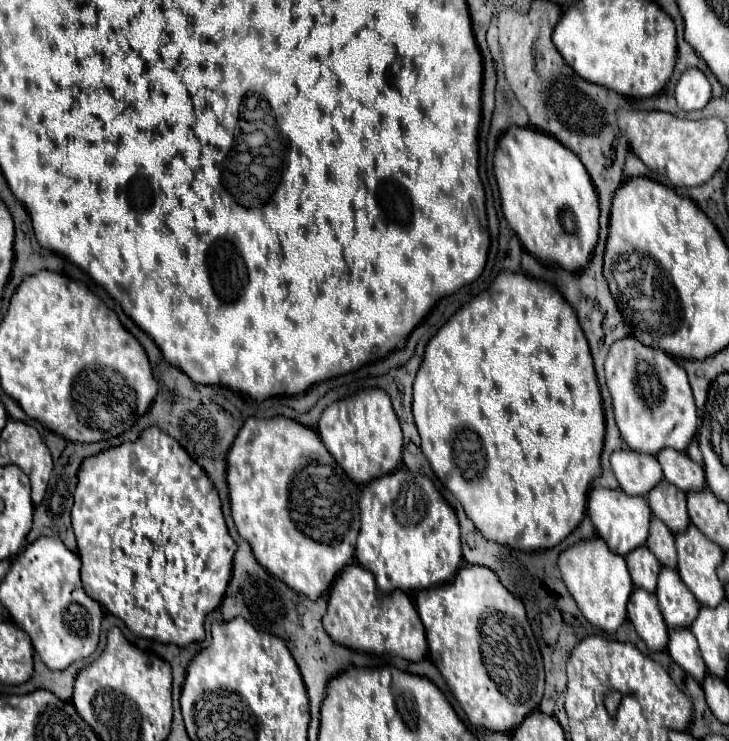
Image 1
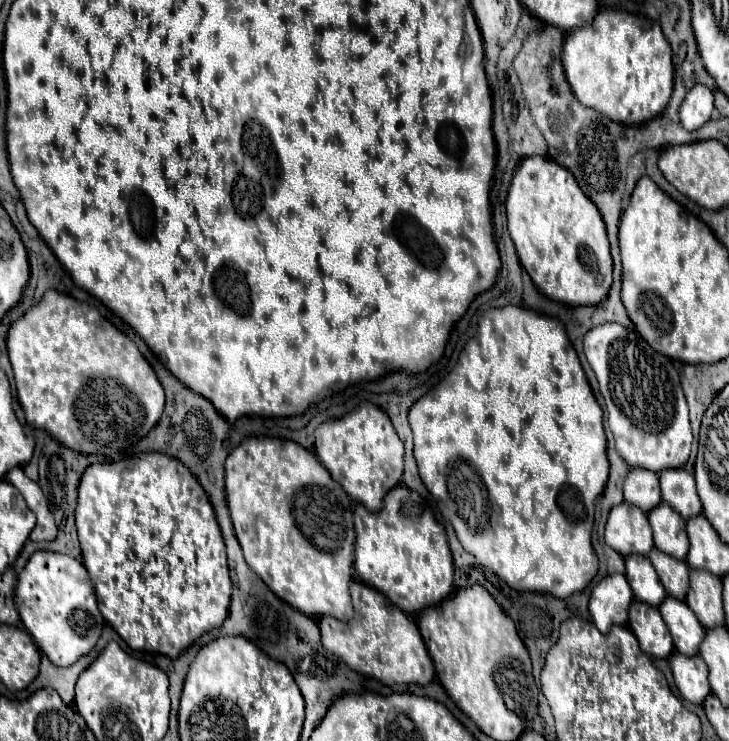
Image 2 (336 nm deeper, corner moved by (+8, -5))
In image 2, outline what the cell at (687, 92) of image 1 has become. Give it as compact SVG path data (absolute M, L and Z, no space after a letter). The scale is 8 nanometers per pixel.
M695 85L681 105L681 125L687 131L703 127L713 115L713 93L705 85Z

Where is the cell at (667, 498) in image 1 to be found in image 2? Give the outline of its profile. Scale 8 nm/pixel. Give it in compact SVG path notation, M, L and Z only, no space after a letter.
M667 503L657 505L651 513L647 513L647 517L653 529L655 547L675 559L685 559L689 551L689 539L683 517L679 517L679 513L675 513Z

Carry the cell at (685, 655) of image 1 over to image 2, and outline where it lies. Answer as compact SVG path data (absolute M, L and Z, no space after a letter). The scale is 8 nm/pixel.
M673 653L669 661L671 661L671 671L681 697L687 699L689 703L701 705L705 697L711 693L711 685L707 679L709 669L705 661L699 655L683 657L681 653Z

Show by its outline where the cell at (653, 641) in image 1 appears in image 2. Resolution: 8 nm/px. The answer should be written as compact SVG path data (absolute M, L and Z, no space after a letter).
M635 599L629 609L629 627L637 635L643 653L665 659L673 655L671 633L657 607Z

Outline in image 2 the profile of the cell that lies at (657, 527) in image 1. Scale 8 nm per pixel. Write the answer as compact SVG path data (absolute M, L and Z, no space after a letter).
M653 549L649 553L651 563L655 565L655 571L659 573L659 579L667 591L669 597L675 597L679 601L685 601L687 589L689 589L689 567L687 563L667 557L665 553L659 553L659 549Z

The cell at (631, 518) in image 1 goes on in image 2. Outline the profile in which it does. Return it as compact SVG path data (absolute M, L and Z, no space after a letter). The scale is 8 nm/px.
M619 503L609 511L605 525L605 543L619 555L647 555L653 549L653 535L647 515L629 503Z

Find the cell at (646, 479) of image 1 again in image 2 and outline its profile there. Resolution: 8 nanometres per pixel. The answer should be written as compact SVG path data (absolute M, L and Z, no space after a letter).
M631 469L623 485L625 501L643 509L645 513L661 503L659 477L649 469Z

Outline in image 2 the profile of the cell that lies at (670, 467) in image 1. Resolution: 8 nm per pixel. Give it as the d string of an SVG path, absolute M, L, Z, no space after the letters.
M665 469L659 473L663 501L669 503L683 519L701 515L701 501L695 489L695 479L685 469Z

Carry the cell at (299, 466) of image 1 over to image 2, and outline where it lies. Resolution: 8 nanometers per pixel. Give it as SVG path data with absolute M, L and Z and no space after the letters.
M249 437L231 451L225 465L225 489L235 535L247 565L285 603L309 617L331 615L349 621L353 613L349 583L353 581L353 511L343 487L333 481L319 459L295 441Z

